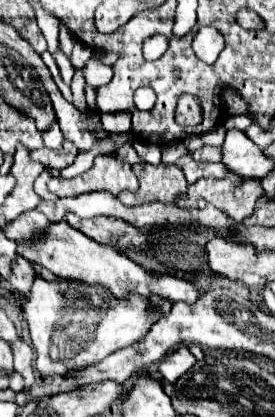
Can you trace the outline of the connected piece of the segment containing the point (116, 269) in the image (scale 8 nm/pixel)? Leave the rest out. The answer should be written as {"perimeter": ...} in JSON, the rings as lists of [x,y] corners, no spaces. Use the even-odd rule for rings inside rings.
{"perimeter":[[[68,222],[50,224],[48,232],[46,232],[46,238],[40,240],[38,244],[20,246],[20,254],[24,254],[24,258],[28,258],[30,262],[46,266],[48,270],[52,270],[58,276],[74,278],[74,280],[84,282],[88,286],[98,284],[98,286],[106,288],[108,292],[112,292],[120,300],[124,300],[130,292],[136,292],[144,298],[150,298],[152,294],[158,294],[172,304],[178,302],[178,300],[182,300],[186,304],[196,304],[196,300],[204,294],[196,284],[188,282],[184,278],[178,278],[174,274],[156,274],[152,270],[146,270],[144,266],[126,258],[116,248],[106,246],[106,244],[98,244],[90,236],[82,234],[80,230],[68,226]]]}

